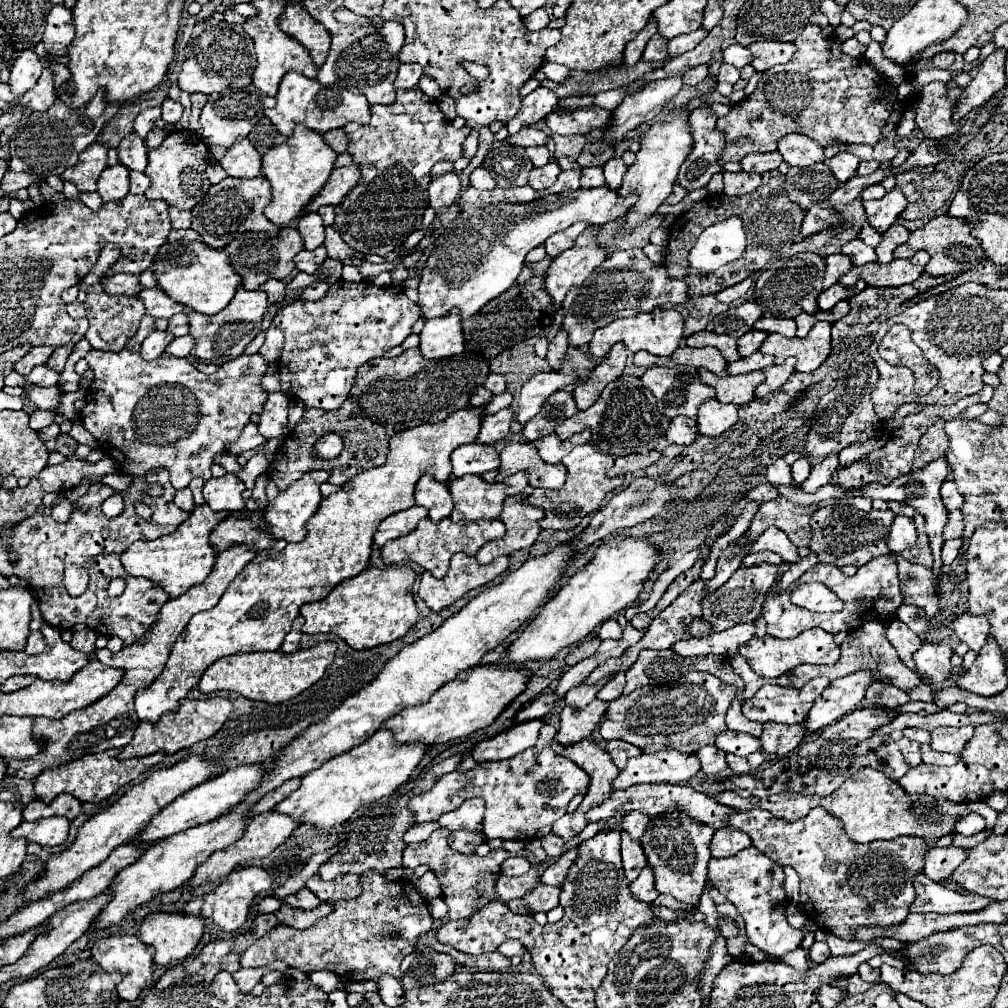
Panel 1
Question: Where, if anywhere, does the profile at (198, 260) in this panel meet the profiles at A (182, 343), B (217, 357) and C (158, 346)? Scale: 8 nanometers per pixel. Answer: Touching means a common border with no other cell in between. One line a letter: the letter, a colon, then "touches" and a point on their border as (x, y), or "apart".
A: apart
B: touches (219, 311)
C: apart

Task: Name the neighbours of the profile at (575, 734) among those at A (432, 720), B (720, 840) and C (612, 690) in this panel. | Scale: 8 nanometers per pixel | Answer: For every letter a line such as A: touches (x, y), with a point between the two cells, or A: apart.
A: apart
B: apart
C: touches (602, 699)

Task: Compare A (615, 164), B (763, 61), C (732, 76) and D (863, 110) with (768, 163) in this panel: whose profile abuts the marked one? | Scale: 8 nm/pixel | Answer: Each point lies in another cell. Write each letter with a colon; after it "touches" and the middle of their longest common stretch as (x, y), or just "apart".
A: apart
B: apart
C: apart
D: touches (757, 152)

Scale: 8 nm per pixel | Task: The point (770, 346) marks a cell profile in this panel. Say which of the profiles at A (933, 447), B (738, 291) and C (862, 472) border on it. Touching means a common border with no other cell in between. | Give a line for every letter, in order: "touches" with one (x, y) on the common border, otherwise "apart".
A: apart
B: apart
C: apart

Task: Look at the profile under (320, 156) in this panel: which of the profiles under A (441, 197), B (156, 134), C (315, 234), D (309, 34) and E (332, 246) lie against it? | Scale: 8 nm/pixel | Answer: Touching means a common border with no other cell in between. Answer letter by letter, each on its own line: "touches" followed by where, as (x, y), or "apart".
A: apart
B: apart
C: touches (298, 216)
D: apart
E: apart

